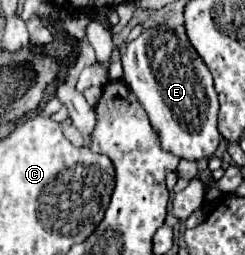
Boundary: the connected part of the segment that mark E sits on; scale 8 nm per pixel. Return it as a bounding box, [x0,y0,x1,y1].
[123,26,221,160]

